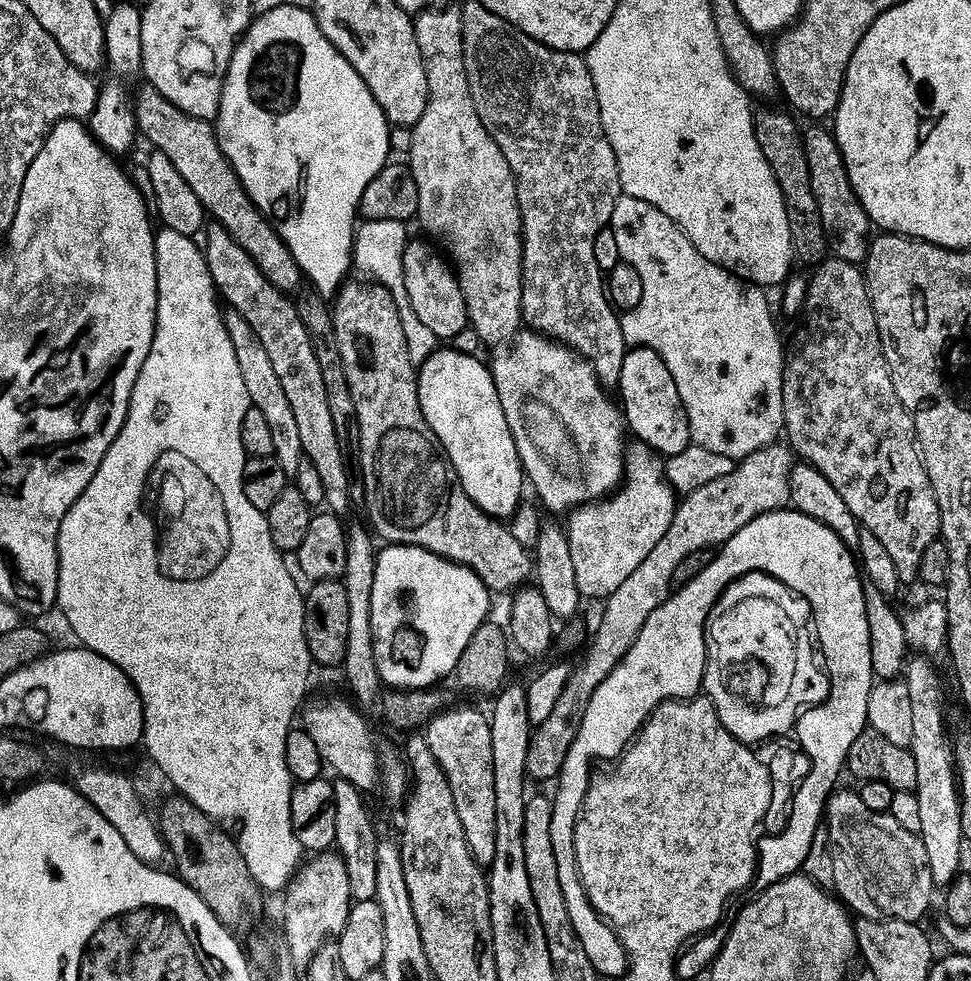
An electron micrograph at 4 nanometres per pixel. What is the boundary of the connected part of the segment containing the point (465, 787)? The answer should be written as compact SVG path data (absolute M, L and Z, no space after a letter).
M448 708L438 714L426 728L425 740L430 746L434 758L438 758L439 765L450 782L451 792L456 794L458 818L464 816L462 826L466 830L468 845L472 848L474 858L482 866L491 865L496 845L496 819L498 818L497 799L494 787L493 764L493 732L489 717L472 708Z

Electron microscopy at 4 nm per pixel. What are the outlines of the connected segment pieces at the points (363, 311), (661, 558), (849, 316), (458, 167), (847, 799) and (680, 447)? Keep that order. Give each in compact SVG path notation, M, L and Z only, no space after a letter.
M355 278L349 279L344 287L336 293L334 297L334 307L332 308L332 321L334 330L338 334L338 350L342 350L342 366L346 366L346 382L350 382L350 394L354 394L354 406L358 406L358 426L360 427L360 454L358 465L364 471L364 496L368 499L368 516L372 519L371 527L375 535L381 541L389 545L404 545L406 547L421 547L422 550L433 552L434 555L441 556L442 559L450 560L456 564L462 564L470 570L476 572L478 578L485 583L485 586L492 594L498 592L515 593L522 589L533 579L534 576L534 556L529 549L522 546L514 538L507 523L501 522L497 517L488 516L482 509L472 501L470 494L462 486L460 480L454 479L452 464L448 460L444 448L438 442L434 430L430 430L430 422L422 414L420 405L420 382L418 379L417 365L412 362L412 355L406 342L406 330L402 330L402 318L398 314L398 306L394 302L391 291L383 283L363 284Z
M780 447L763 448L750 454L737 463L732 474L694 490L679 501L674 522L670 522L670 530L666 530L662 542L650 550L646 562L642 562L642 566L638 566L638 570L634 570L634 574L630 574L630 578L626 578L626 582L622 582L622 586L608 597L603 605L604 617L596 632L594 628L591 633L584 661L571 669L569 681L550 718L534 728L528 755L528 776L531 779L555 781L559 777L562 766L566 766L566 754L570 754L570 746L574 746L574 738L578 738L586 706L590 706L594 690L598 690L598 686L602 686L602 682L606 682L606 678L610 678L626 658L630 646L634 646L638 634L642 634L642 626L646 626L650 614L668 601L676 571L691 556L707 548L716 550L728 544L738 530L750 526L750 522L759 516L783 512L791 505L794 456L787 447Z
M828 258L811 274L813 276L810 276L808 280L808 293L804 299L804 307L798 316L800 325L797 326L796 333L792 336L792 344L790 340L790 347L786 352L784 393L782 394L786 440L788 436L789 442L787 441L787 443L790 445L791 451L803 463L818 468L821 474L830 480L830 485L838 490L838 494L842 496L842 501L846 502L846 506L850 508L850 512L857 522L874 534L883 546L886 546L886 551L890 554L891 561L894 562L895 569L898 570L900 575L901 585L908 586L908 583L919 574L928 547L940 540L940 507L936 505L936 496L931 489L932 483L928 473L924 471L924 457L920 454L920 445L916 439L916 427L906 410L906 406L902 406L902 398L898 398L898 390L894 390L892 372L888 368L888 363L884 357L882 342L878 334L878 322L874 318L874 306L868 293L868 284L864 280L863 271L850 262Z
M449 6L422 12L415 17L414 23L418 50L422 50L428 79L426 114L422 114L422 122L418 122L410 132L410 167L414 182L418 182L418 224L433 236L431 239L446 253L456 273L466 302L471 331L476 331L477 338L486 347L504 350L525 327L522 310L524 219L520 213L516 175L510 170L510 162L506 162L502 150L498 150L498 142L494 142L486 126L482 126L482 118L478 118L478 110L470 94L470 78L466 74L464 53L463 11L459 7Z
M837 791L828 799L826 835L832 845L834 858L834 892L857 917L864 920L901 920L915 924L932 908L934 885L930 874L930 858L926 858L926 846L919 836L902 830L891 814L874 814L866 810L859 791Z
M634 348L629 351L628 357L622 362L618 400L631 435L633 432L636 435L633 437L639 443L648 445L661 457L682 454L693 443L694 433L690 430L682 394L678 394L678 382L674 382L670 366L666 366L666 362L662 362L654 350Z

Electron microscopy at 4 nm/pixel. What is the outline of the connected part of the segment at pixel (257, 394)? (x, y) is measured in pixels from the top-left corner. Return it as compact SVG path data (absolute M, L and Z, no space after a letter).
M231 310L225 313L225 324L238 357L239 370L242 372L242 378L245 379L249 403L251 407L261 410L265 415L270 434L273 435L274 458L289 478L294 478L305 458L302 450L302 438L299 437L298 422L295 421L294 410L291 409L290 402L287 401L282 382L279 381L278 374L275 373L274 366L271 365L270 357L267 356L262 342L258 340L250 324L240 314Z

